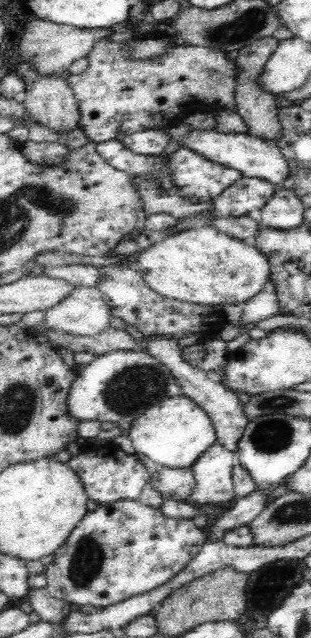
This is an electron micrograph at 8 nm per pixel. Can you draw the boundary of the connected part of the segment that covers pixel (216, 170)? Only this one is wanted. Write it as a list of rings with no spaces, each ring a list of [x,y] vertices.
[[[116,138],[110,140],[97,144],[97,154],[109,165],[125,173],[136,173],[137,176],[153,176],[157,183],[160,183],[165,177],[171,177],[173,187],[179,188],[181,194],[185,197],[195,196],[197,200],[213,200],[222,191],[225,191],[225,189],[231,187],[231,185],[243,177],[239,170],[226,168],[223,165],[214,163],[214,161],[197,155],[191,152],[191,150],[183,148],[183,146],[169,157],[163,157],[160,155],[139,155],[129,151]]]

